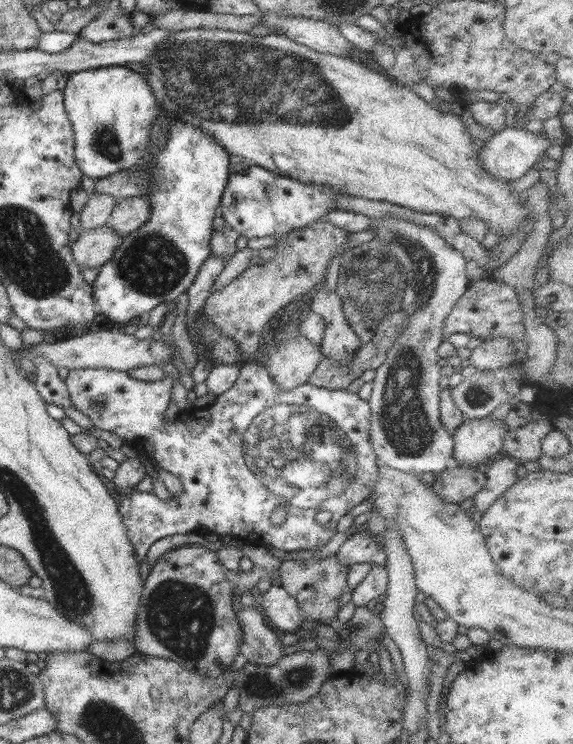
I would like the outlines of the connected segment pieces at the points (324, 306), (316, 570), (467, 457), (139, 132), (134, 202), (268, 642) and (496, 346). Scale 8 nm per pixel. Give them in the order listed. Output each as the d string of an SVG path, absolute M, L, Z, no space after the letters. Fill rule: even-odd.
M321 285L312 294L309 312L318 314L325 322L322 339L319 342L321 357L344 364L344 361L361 345L359 338L351 331L346 311L335 292L321 290Z
M337 556L327 558L309 558L307 560L283 560L278 566L277 576L280 585L295 599L297 607L301 610L303 620L315 619L321 625L333 625L339 610L339 596L347 591L346 575L349 566L339 564Z
M493 415L479 418L479 420L464 420L461 426L455 429L452 435L452 464L458 466L467 466L467 468L482 469L488 461L498 457L501 454L503 437L507 433L507 425L499 418Z
M107 66L85 69L67 75L62 92L63 106L73 131L73 158L81 174L92 179L105 178L111 174L141 165L147 158L149 133L155 117L165 115L165 110L155 103L155 95L144 76L125 66Z
M147 196L119 199L115 202L111 210L111 217L107 225L118 233L120 239L135 236L139 234L144 222L150 218L149 212L151 212L151 207L149 207Z
M257 600L249 607L237 610L236 619L241 629L239 654L247 659L247 663L269 666L283 657L281 641L265 625Z
M503 336L487 338L471 349L471 356L468 358L471 365L478 371L489 371L499 374L505 370L505 365L515 363L515 350L511 348L509 340Z

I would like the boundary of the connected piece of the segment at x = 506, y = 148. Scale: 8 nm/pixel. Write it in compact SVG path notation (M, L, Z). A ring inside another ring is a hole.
M521 126L504 127L500 131L483 142L481 148L477 150L477 161L481 163L481 167L491 175L506 181L517 180L521 178L529 168L539 164L539 154L553 144L553 140L548 140L543 132L531 133Z

